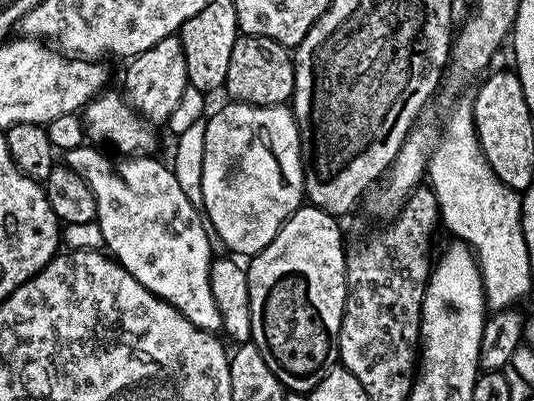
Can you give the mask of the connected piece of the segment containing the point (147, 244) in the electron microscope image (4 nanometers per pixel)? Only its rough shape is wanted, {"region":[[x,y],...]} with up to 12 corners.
{"region":[[154,156],[66,162],[103,249],[200,330],[221,329],[203,215]]}

